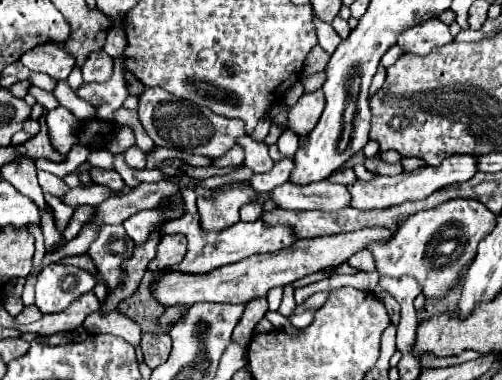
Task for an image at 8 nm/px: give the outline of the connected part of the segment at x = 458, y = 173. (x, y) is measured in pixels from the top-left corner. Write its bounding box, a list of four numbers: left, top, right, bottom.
[347,156,477,210]

